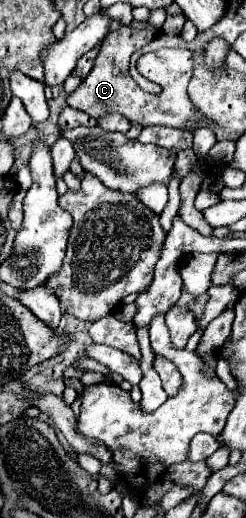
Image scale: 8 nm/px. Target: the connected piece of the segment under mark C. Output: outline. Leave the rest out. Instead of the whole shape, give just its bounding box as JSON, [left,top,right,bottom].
[66,25,216,131]

